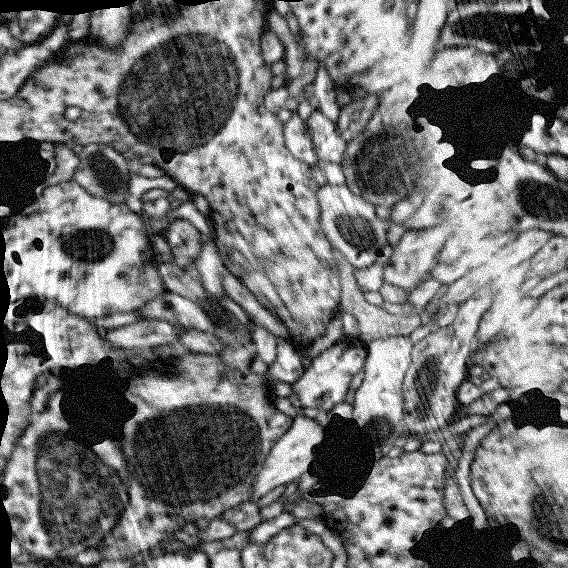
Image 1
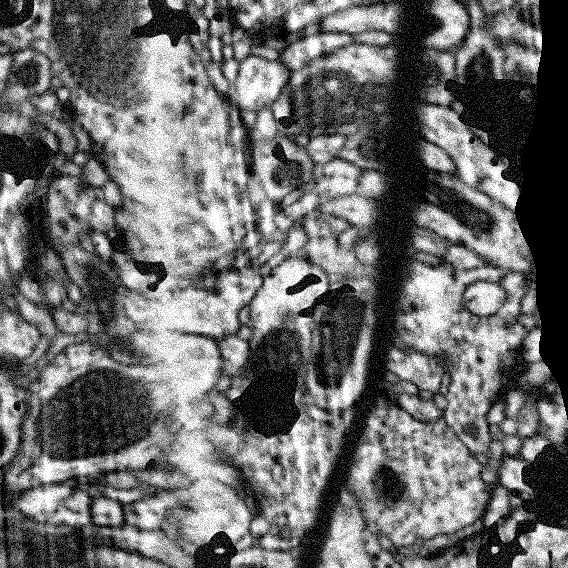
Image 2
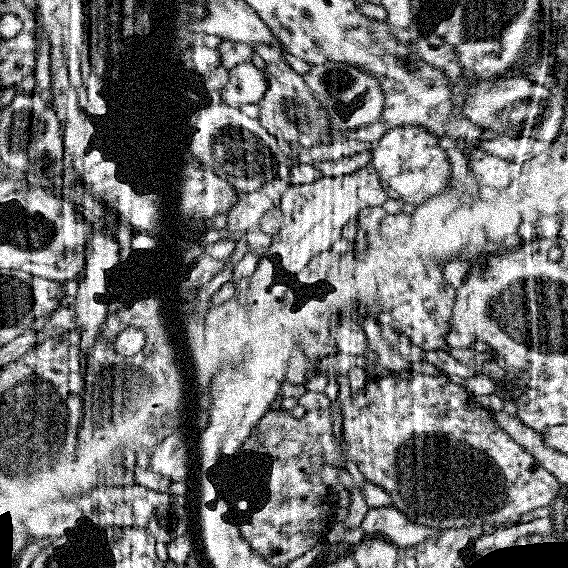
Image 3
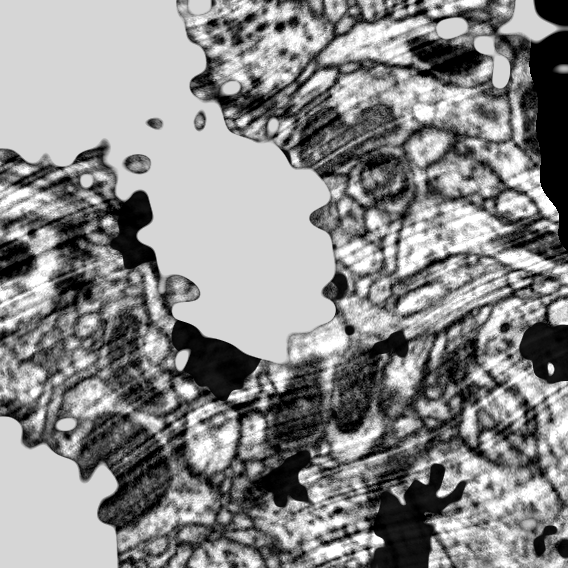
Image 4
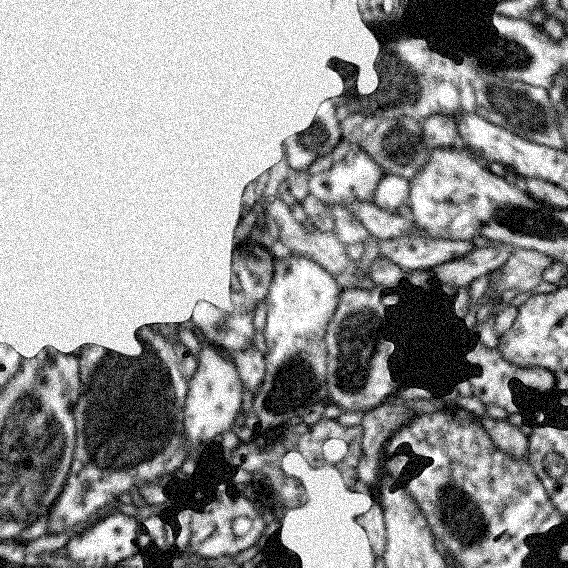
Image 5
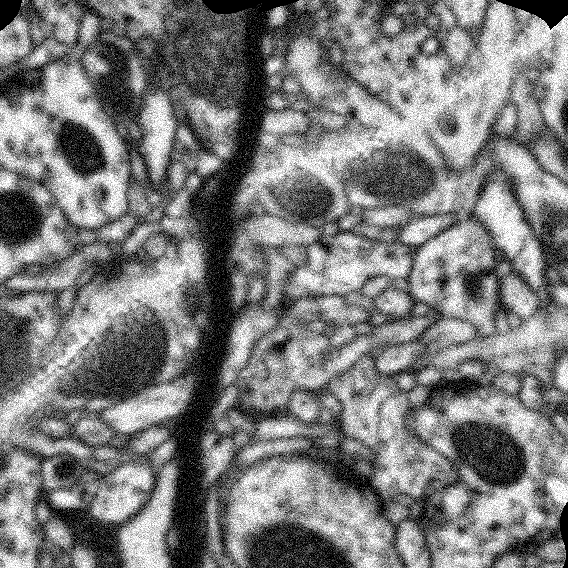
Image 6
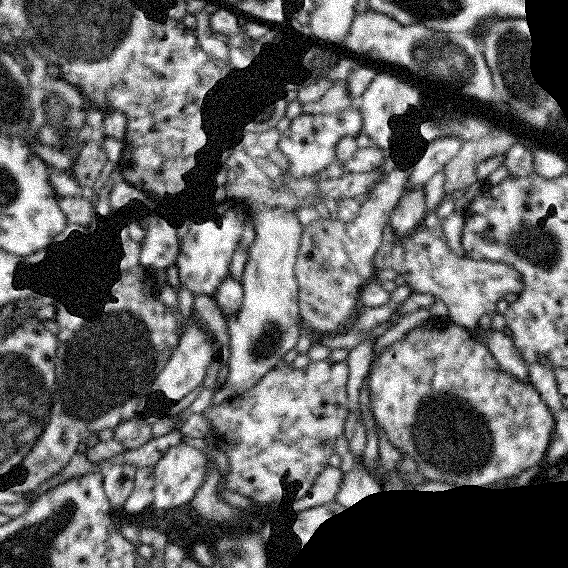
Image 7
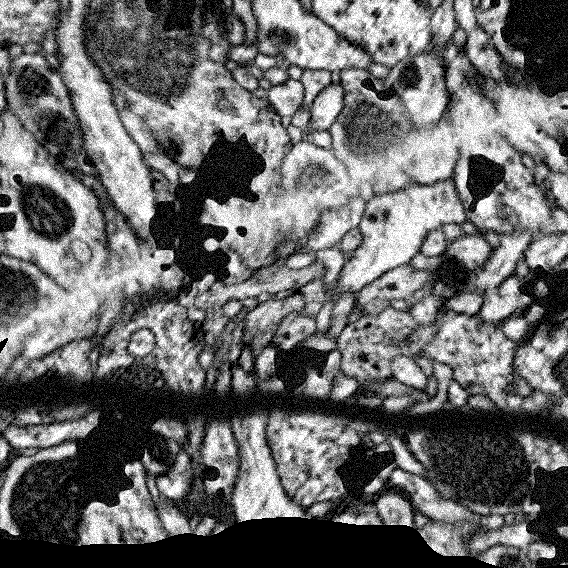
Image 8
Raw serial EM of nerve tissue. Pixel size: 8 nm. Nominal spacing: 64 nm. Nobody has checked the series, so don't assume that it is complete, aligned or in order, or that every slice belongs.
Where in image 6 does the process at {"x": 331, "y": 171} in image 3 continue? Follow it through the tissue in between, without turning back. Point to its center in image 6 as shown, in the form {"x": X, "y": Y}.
{"x": 417, "y": 232}

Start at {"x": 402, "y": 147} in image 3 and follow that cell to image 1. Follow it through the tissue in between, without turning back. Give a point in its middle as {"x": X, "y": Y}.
{"x": 497, "y": 190}

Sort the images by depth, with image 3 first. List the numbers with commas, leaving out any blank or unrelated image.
3, 8, 6, 7, 1, 5, 2, 4

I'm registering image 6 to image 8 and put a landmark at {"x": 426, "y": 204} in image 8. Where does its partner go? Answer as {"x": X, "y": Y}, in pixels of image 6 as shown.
{"x": 385, "y": 258}

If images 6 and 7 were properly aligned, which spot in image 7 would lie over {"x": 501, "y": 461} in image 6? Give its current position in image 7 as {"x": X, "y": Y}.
{"x": 545, "y": 247}

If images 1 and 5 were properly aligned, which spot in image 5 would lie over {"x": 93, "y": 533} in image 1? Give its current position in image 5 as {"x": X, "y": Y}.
{"x": 33, "y": 508}

